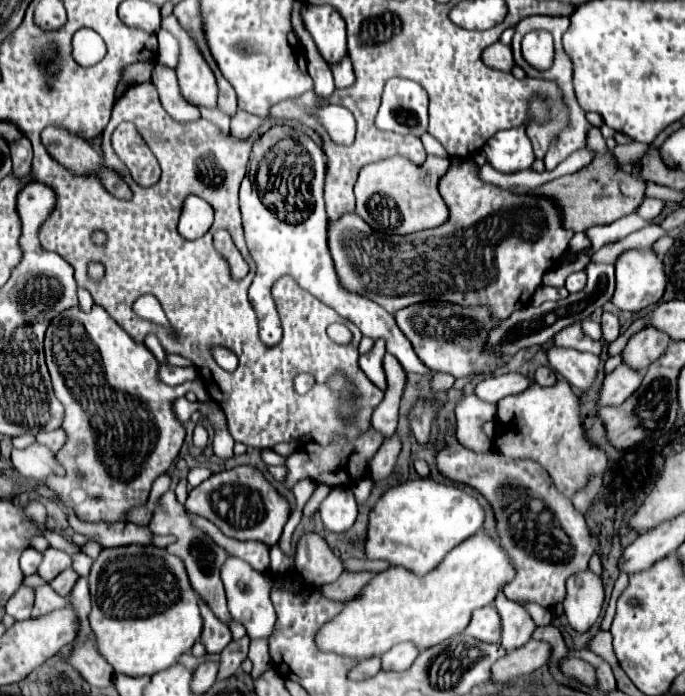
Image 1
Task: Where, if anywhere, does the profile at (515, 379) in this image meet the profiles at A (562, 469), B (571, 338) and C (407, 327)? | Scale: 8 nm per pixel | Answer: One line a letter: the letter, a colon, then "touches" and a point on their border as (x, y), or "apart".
A: touches (515, 394)
B: apart
C: touches (488, 373)

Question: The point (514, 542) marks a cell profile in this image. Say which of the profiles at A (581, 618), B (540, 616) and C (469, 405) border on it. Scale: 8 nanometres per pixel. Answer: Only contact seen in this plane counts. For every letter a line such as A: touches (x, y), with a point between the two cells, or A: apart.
A: touches (566, 581)
B: touches (536, 603)
C: touches (467, 446)

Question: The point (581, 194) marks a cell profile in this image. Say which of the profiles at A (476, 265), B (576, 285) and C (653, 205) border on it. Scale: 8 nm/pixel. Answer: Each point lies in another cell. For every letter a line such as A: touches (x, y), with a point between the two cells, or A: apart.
A: touches (557, 209)
B: apart
C: touches (639, 205)

